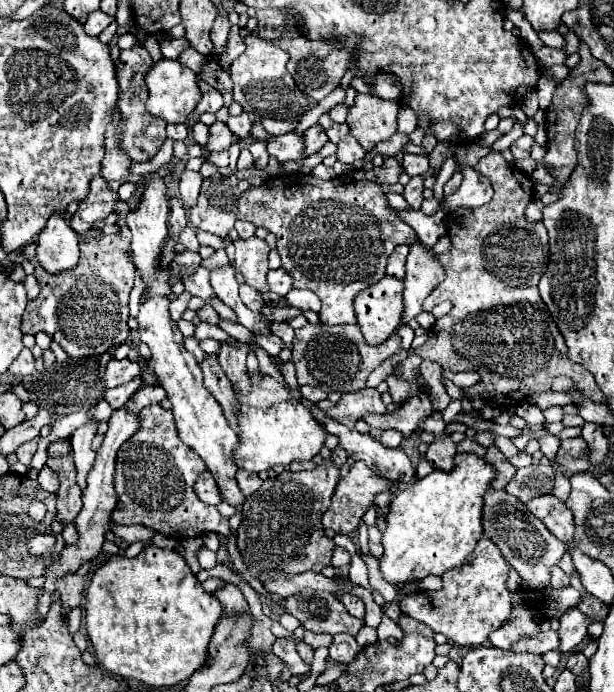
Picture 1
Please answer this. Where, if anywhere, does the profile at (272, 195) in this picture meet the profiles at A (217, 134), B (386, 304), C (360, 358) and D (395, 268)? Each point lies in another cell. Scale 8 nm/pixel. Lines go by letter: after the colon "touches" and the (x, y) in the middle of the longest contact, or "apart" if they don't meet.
A: apart
B: touches (359, 292)
C: touches (337, 324)
D: touches (391, 253)

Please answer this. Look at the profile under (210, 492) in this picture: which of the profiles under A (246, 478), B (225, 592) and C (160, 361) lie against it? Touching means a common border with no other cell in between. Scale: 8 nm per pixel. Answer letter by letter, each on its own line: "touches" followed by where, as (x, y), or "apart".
A: apart
B: apart
C: touches (216, 483)

